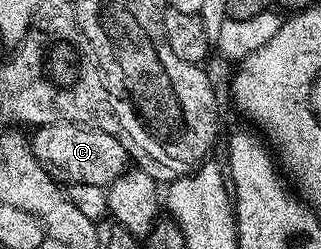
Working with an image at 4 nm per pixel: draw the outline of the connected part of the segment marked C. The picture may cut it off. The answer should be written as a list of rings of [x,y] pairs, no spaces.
[[[62,123],[37,127],[31,133],[30,147],[38,162],[57,177],[65,176],[65,181],[102,189],[107,189],[119,176],[123,176],[130,164],[128,152],[118,137],[86,125]]]

